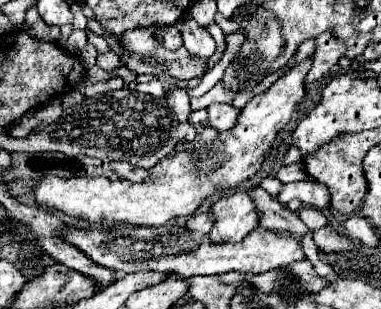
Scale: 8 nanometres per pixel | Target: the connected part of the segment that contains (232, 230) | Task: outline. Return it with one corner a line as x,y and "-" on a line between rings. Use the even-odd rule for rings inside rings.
236,191
216,199
212,205
212,215
216,217
214,229
210,233
214,243
236,243
242,241
250,231
260,227
256,203
246,191

